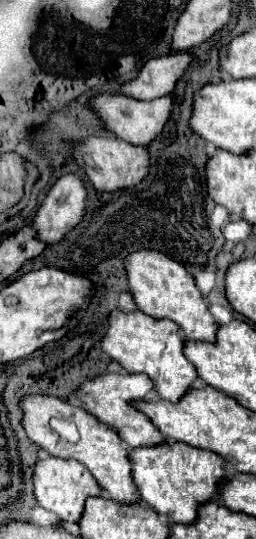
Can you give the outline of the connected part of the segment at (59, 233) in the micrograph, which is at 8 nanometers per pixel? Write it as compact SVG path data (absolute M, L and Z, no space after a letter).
M68 173L62 175L48 191L38 207L30 227L42 243L58 243L82 217L86 189L82 179Z

